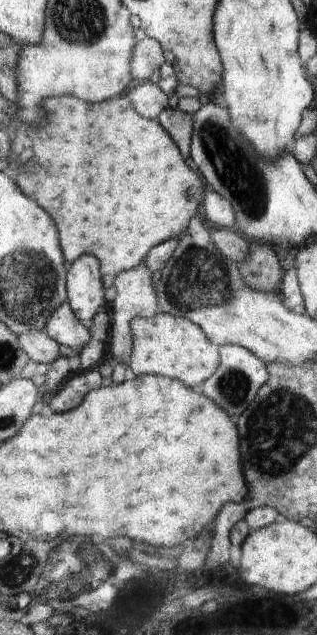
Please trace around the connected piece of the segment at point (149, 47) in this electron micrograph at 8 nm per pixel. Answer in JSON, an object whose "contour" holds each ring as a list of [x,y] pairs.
{"contour":[[[146,36],[142,41],[135,42],[130,60],[130,73],[134,79],[150,79],[156,70],[161,70],[166,63],[161,45],[158,41]]]}

